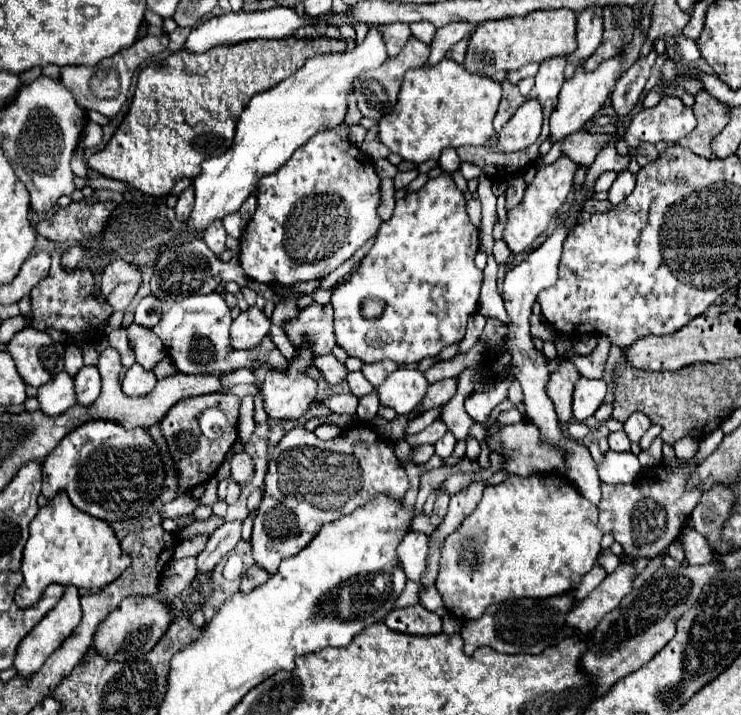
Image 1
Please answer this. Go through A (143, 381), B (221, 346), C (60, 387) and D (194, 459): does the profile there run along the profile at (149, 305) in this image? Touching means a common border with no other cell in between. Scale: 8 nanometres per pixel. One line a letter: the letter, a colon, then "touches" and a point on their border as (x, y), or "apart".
A: apart
B: touches (160, 314)
C: apart
D: apart

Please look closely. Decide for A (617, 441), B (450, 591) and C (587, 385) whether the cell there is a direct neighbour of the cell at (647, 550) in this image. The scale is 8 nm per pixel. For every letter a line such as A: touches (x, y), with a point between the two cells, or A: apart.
A: apart
B: touches (597, 521)
C: apart

